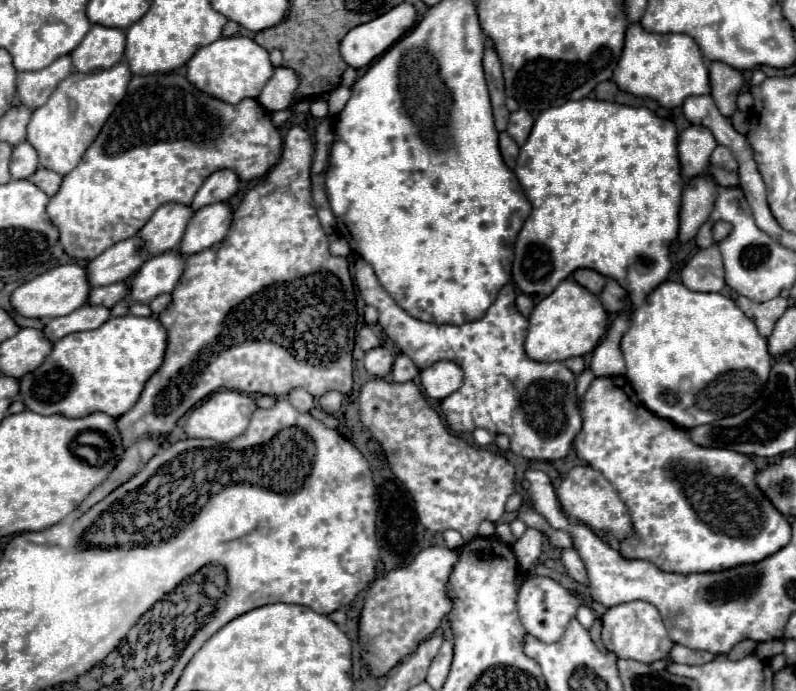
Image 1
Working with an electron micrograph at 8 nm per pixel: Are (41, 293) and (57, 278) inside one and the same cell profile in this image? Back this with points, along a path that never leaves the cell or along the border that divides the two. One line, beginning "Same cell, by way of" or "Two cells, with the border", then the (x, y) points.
Same cell, by way of (46, 283)

